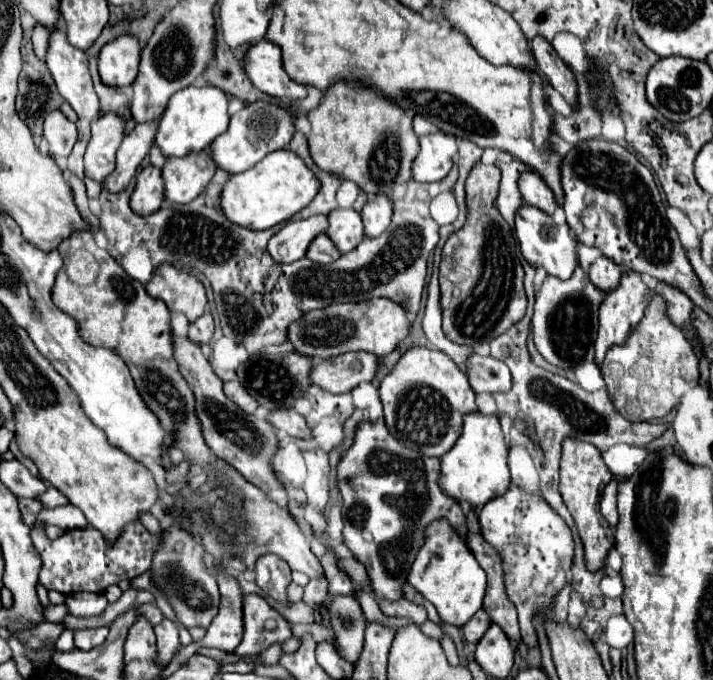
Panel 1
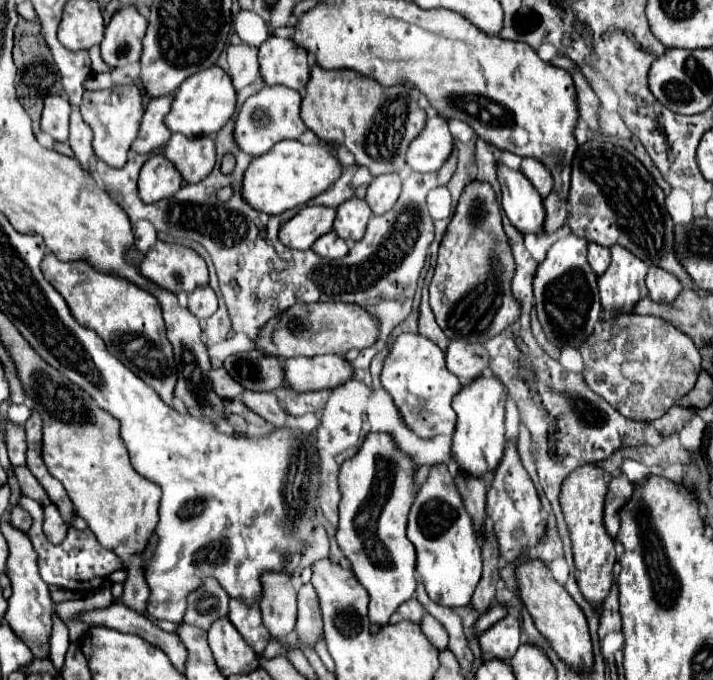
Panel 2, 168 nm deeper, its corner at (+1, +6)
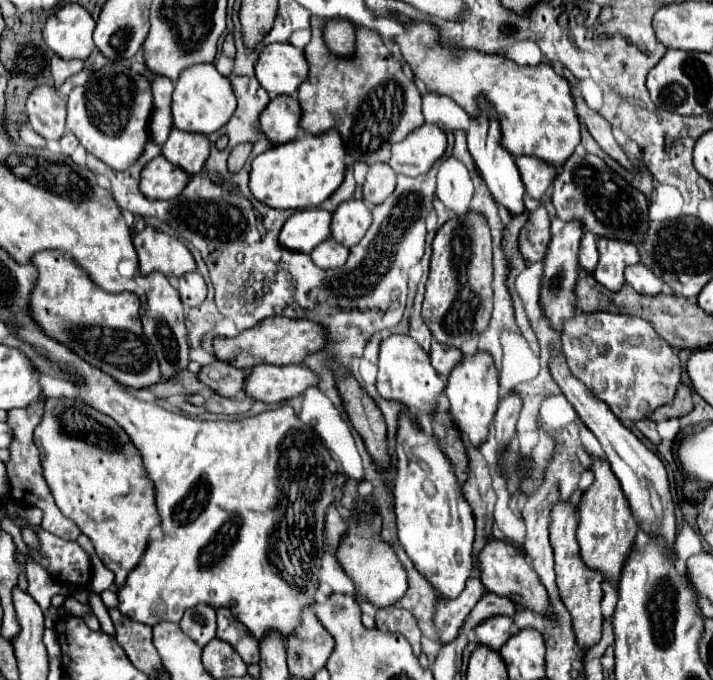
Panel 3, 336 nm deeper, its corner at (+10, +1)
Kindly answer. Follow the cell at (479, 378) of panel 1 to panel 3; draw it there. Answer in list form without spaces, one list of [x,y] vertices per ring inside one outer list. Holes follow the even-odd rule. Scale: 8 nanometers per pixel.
[[[433,341],[429,353],[431,353],[431,365],[435,367],[435,371],[439,375],[445,375],[445,377],[463,361],[463,351],[461,349],[441,345],[437,341]]]

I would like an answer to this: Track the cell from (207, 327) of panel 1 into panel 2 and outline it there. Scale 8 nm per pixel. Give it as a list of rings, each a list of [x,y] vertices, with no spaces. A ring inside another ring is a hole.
[[[210,286],[196,288],[194,292],[188,294],[188,310],[198,318],[198,320],[208,320],[218,308],[216,294]]]

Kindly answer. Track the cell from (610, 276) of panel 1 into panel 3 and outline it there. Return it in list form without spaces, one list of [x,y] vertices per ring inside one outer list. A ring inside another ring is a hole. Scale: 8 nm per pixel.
[[[585,233],[579,247],[579,263],[587,273],[593,273],[593,269],[597,267],[597,261],[599,261],[597,239],[593,239],[591,233]]]

